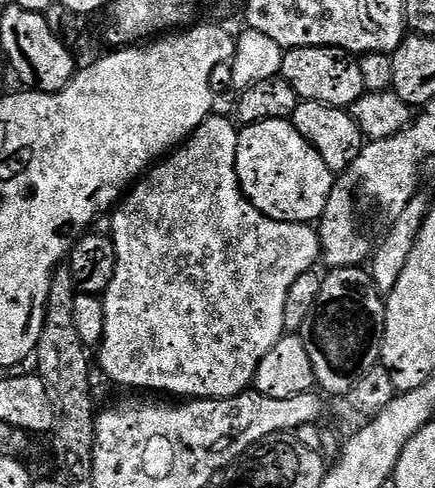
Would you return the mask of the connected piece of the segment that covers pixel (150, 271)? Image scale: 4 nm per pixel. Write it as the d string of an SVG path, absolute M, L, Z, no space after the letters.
M210 115L180 147L172 150L160 163L154 164L147 175L142 176L128 190L127 196L116 206L111 236L117 252L115 279L103 295L105 302L105 326L103 339L95 353L95 361L117 385L130 385L133 389L158 389L161 393L174 393L177 399L220 399L237 397L253 384L259 363L275 343L286 336L284 308L291 285L304 273L321 261L321 238L312 224L276 221L263 214L246 199L237 182L235 155L237 154L238 126L225 117Z

